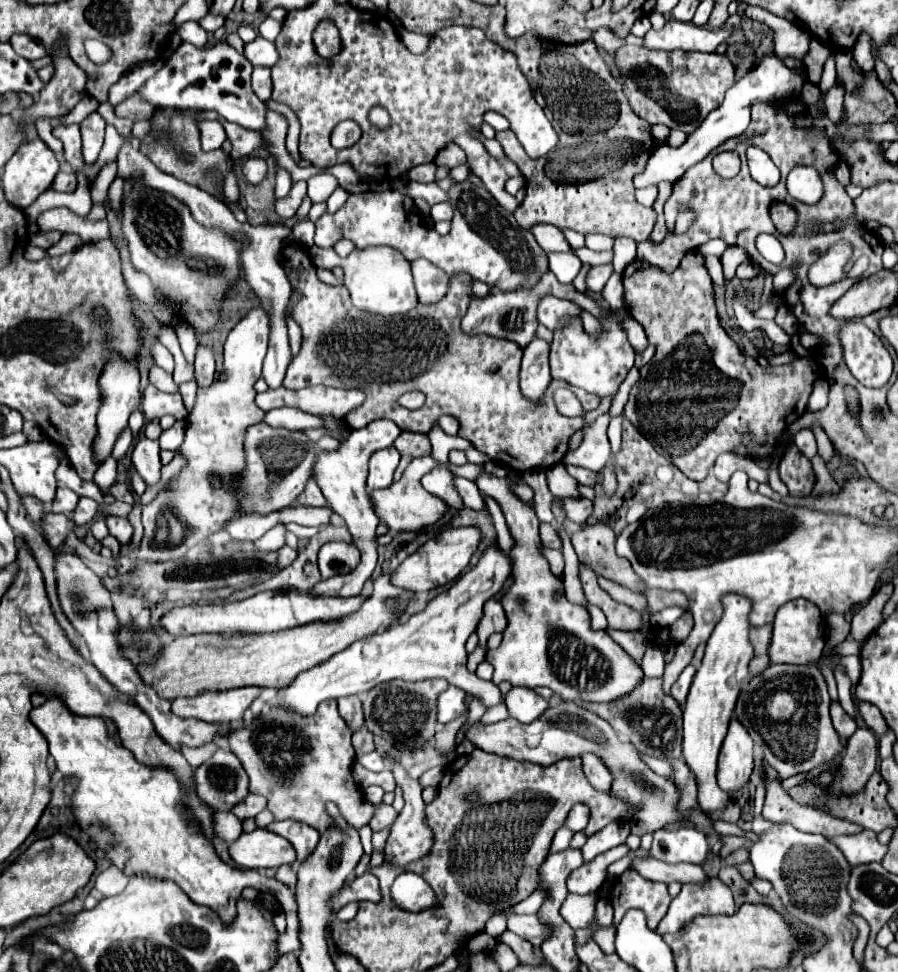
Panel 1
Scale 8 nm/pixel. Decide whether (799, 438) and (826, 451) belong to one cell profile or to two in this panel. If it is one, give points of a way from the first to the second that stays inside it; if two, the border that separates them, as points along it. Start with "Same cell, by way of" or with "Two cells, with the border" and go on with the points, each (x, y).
Two cells, with the border (810, 428), (811, 432), (813, 432), (813, 434), (815, 435), (818, 453)

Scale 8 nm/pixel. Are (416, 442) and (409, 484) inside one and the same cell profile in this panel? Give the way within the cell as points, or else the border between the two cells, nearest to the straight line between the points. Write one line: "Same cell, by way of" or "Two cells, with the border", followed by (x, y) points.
Two cells, with the border (393, 482), (398, 482), (401, 479), (407, 466), (416, 457), (432, 455)

